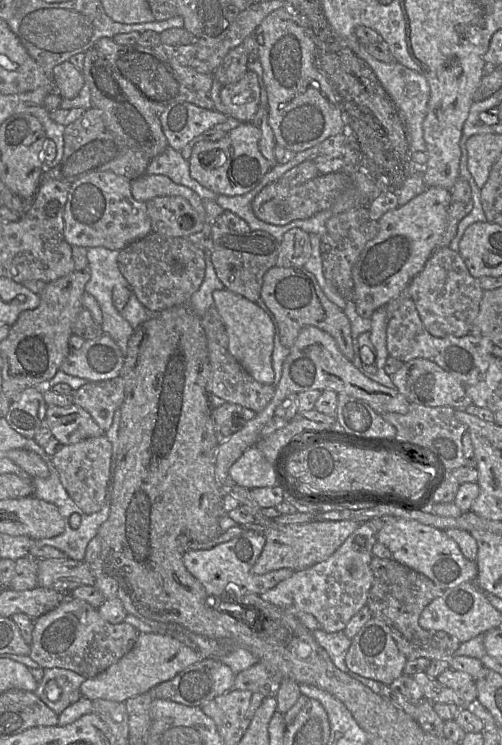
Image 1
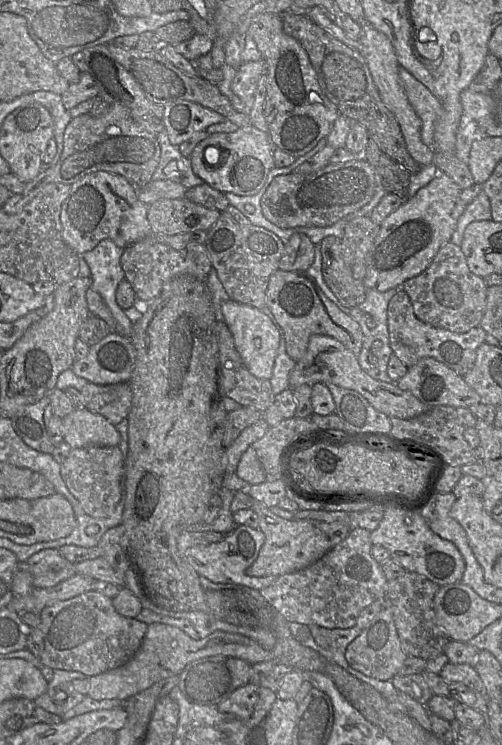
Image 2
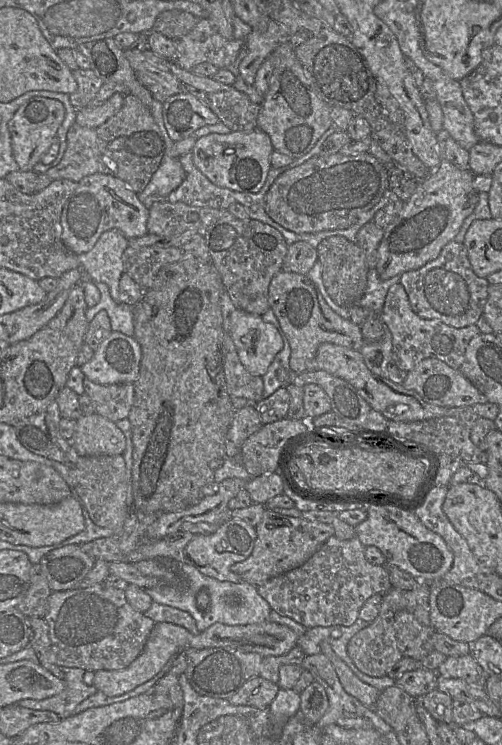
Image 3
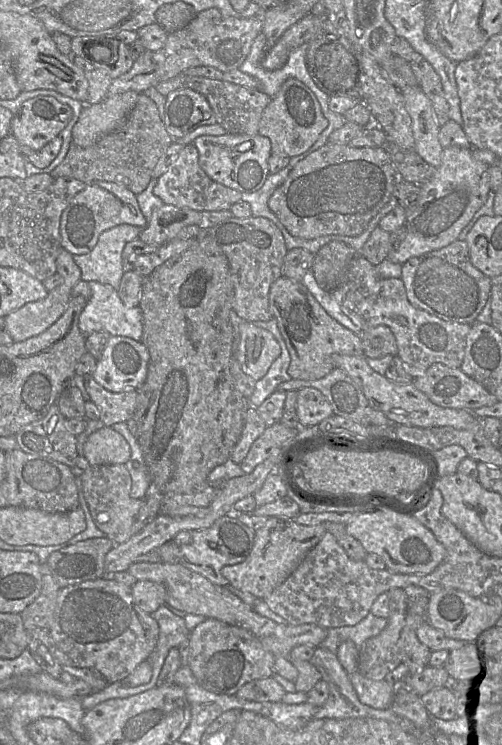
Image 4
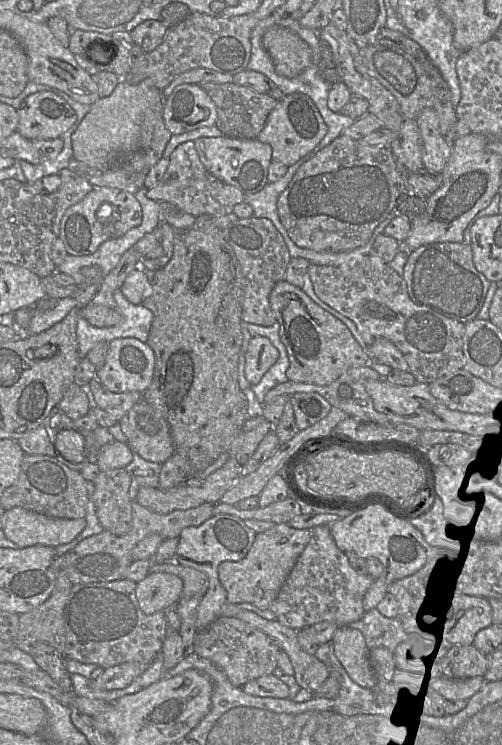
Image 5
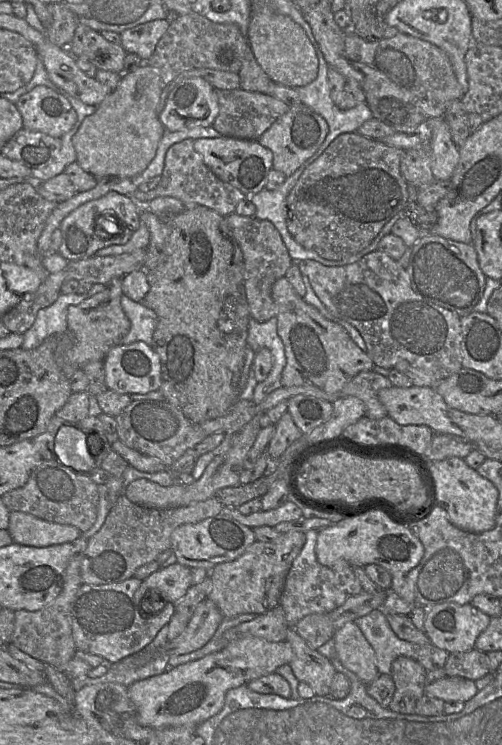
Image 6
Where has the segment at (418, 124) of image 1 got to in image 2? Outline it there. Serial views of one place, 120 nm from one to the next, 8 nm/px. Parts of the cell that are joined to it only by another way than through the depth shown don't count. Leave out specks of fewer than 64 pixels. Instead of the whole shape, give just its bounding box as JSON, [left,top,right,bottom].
[399,67,440,146]

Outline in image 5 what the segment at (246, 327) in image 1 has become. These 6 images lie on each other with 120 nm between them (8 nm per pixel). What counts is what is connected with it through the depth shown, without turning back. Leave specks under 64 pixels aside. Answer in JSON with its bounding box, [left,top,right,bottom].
[244,336,279,385]

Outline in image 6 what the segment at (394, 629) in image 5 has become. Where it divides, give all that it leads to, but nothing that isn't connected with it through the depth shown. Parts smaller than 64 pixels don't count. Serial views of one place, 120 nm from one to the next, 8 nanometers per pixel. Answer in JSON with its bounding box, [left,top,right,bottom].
[354,609,416,675]

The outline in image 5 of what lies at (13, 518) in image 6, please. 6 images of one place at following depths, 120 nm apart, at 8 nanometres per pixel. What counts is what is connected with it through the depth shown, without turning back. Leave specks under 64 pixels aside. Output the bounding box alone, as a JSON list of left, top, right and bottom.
[2,507,86,547]

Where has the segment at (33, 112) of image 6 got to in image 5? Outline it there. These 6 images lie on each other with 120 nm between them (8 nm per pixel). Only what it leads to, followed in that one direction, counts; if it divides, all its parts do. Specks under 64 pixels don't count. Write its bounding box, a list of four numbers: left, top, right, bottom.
[16,91,77,140]

